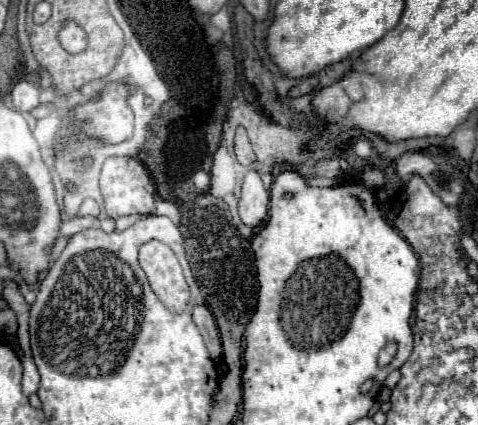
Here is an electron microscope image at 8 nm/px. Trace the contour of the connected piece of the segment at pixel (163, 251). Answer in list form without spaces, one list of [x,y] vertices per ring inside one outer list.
[[[149,241],[139,251],[139,265],[147,273],[149,285],[155,291],[155,295],[161,299],[161,303],[167,309],[171,309],[173,313],[181,313],[187,307],[187,301],[189,301],[189,285],[183,277],[183,271],[181,271],[181,265],[179,265],[175,253],[161,241]]]

